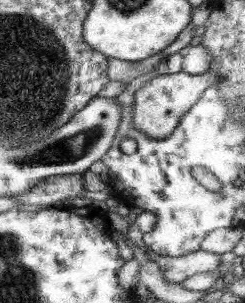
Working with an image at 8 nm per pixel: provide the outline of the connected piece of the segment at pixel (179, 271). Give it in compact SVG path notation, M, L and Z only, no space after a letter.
M199 249L182 257L165 257L162 275L165 280L182 284L191 276L220 269L220 262L219 253Z

